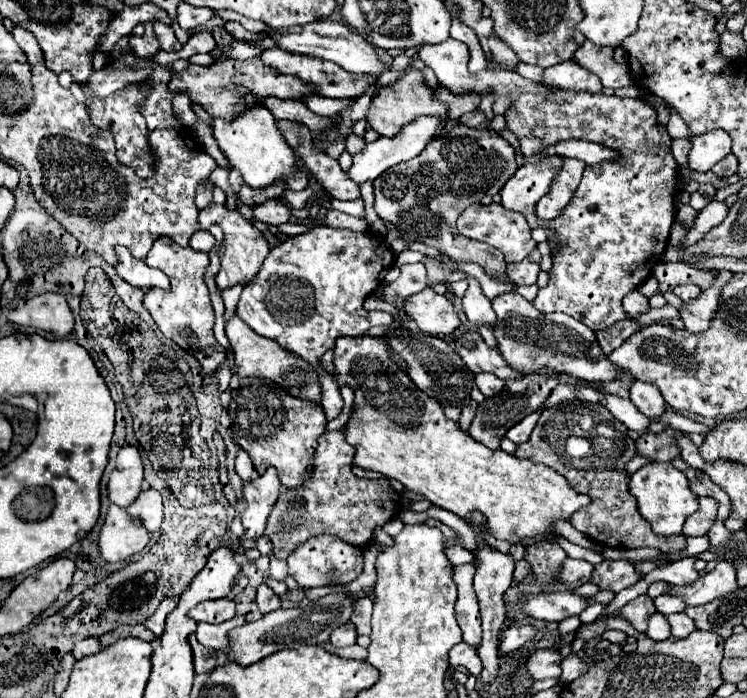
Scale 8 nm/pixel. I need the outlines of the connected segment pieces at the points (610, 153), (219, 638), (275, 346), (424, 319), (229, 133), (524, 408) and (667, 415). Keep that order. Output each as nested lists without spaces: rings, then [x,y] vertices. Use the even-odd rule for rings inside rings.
[[[568,140],[568,142],[562,142],[562,144],[550,146],[542,152],[550,154],[550,156],[554,156],[554,154],[574,156],[574,158],[580,158],[582,162],[586,162],[586,164],[594,164],[594,162],[602,162],[606,158],[614,158],[614,150],[592,144],[592,142],[582,142],[582,140]]]
[[[234,616],[222,624],[208,624],[208,622],[198,622],[198,630],[196,630],[196,638],[200,640],[200,644],[212,648],[212,650],[224,650],[228,652],[230,646],[230,638],[228,632],[236,626],[246,624],[244,616]]]
[[[236,314],[226,322],[226,336],[228,336],[230,346],[234,350],[234,362],[236,362],[236,368],[238,368],[238,378],[246,378],[246,376],[268,378],[268,380],[276,382],[280,388],[286,388],[286,392],[290,392],[292,396],[320,402],[318,376],[314,374],[310,364],[300,360],[300,356],[294,356],[288,350],[284,350],[278,342],[256,334]]]
[[[430,286],[408,296],[404,300],[404,312],[418,324],[424,334],[430,336],[442,338],[460,326],[458,314],[450,300],[442,294],[436,294]]]
[[[256,104],[244,108],[244,112],[240,112],[232,120],[214,118],[214,138],[218,142],[218,148],[228,158],[230,166],[242,174],[248,186],[264,188],[270,186],[274,180],[286,180],[290,190],[304,190],[308,186],[308,176],[304,172],[298,172],[294,150],[286,144],[276,128],[274,116],[266,108]]]
[[[528,374],[528,376],[520,378],[520,380],[508,380],[500,394],[496,394],[494,398],[486,398],[486,400],[478,406],[478,414],[476,414],[476,418],[474,418],[474,422],[472,422],[470,430],[468,430],[468,434],[470,434],[474,440],[482,442],[484,446],[488,446],[488,448],[492,448],[492,450],[498,450],[498,448],[500,448],[500,440],[504,438],[504,434],[506,434],[516,422],[520,422],[524,416],[528,416],[528,414],[540,410],[542,404],[546,404],[550,392],[552,392],[558,384],[560,384],[558,376],[552,376],[552,374],[548,374],[548,376],[544,376],[544,374]]]
[[[666,410],[666,412],[662,412],[662,414],[660,414],[656,420],[658,420],[658,422],[664,422],[664,424],[668,424],[670,428],[676,428],[676,430],[688,432],[688,434],[692,434],[692,432],[706,434],[706,432],[710,430],[708,426],[704,426],[704,424],[700,424],[700,422],[694,422],[694,420],[686,418],[684,414],[676,412],[676,410]]]

